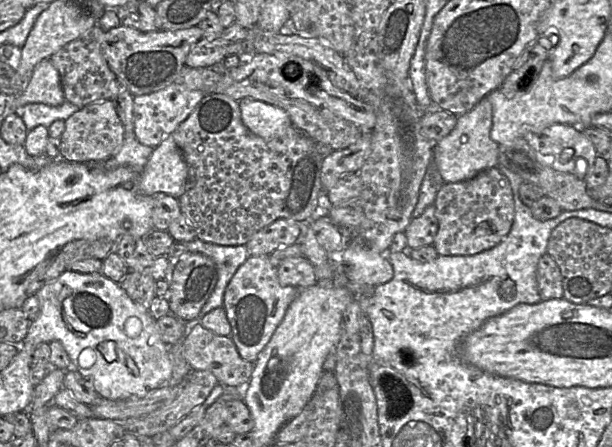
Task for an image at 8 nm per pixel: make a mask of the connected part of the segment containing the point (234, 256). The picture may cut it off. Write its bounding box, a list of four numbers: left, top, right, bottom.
[178,238,249,321]

